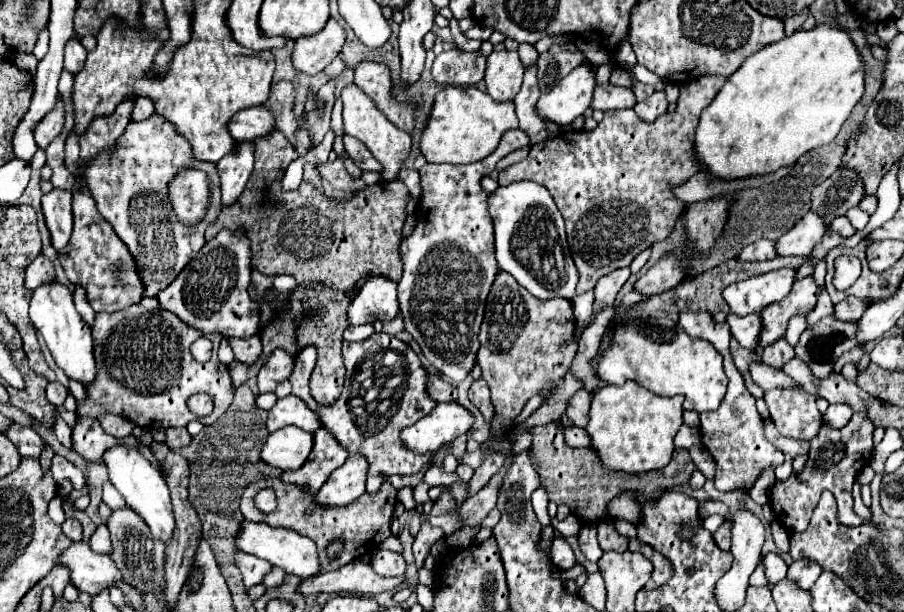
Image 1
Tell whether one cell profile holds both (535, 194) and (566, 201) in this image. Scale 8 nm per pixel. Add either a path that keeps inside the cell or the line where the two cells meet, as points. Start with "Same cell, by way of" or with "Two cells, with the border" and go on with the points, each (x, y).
Two cells, with the border (500, 185), (512, 184), (519, 180), (530, 180), (544, 186), (551, 193), (559, 212), (561, 212), (564, 218), (567, 242), (569, 243), (572, 256)

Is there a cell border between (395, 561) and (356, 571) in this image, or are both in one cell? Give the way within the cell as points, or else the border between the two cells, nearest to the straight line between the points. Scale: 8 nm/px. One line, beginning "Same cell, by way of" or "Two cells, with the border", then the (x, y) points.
Two cells, with the border (368, 560), (371, 565), (371, 568), (373, 569), (373, 572), (375, 572), (375, 574), (378, 574), (379, 576), (399, 577), (404, 574)

